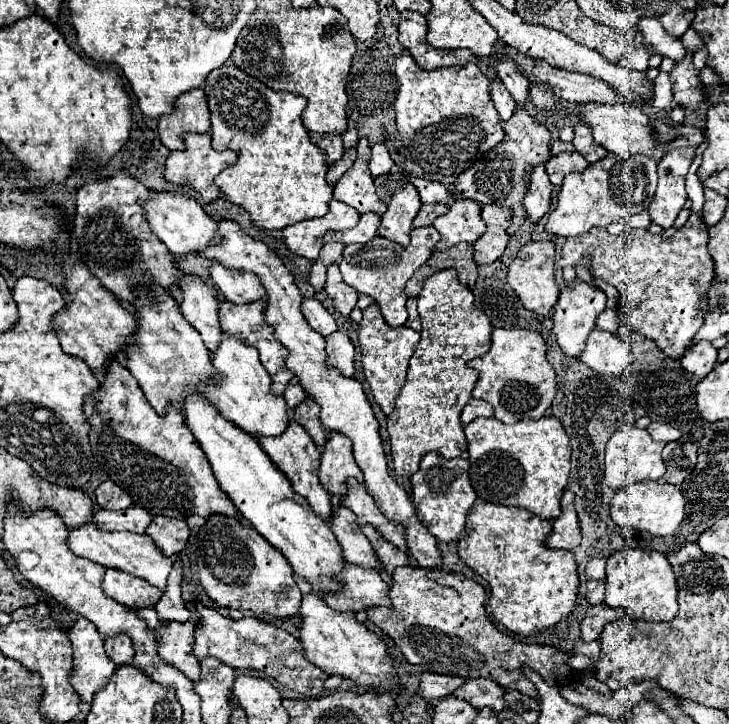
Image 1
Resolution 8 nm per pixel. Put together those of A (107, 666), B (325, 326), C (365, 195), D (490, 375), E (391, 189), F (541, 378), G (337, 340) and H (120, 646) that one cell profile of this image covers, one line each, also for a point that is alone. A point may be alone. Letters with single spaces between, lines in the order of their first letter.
A
B
C
D F
E
G
H

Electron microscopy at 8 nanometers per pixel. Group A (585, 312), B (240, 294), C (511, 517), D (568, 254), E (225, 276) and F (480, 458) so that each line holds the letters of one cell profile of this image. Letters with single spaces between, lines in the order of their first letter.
A
B E
C
D
F

